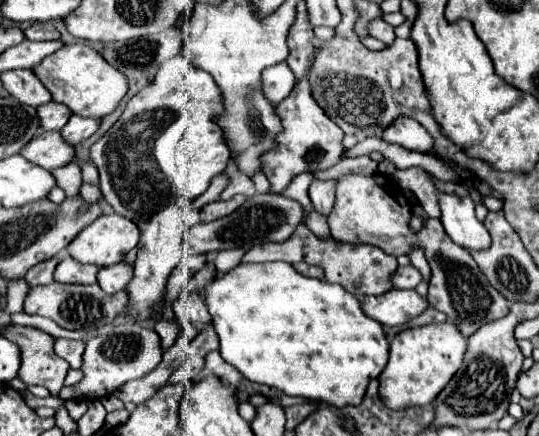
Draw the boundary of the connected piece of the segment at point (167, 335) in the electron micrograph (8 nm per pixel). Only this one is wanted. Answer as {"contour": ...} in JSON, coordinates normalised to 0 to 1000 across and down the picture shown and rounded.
{"contour":[[[297,732],[289,739],[286,757],[295,768],[299,778],[299,794],[302,807],[315,798],[332,761],[332,743],[328,736],[314,739],[302,732]]]}

